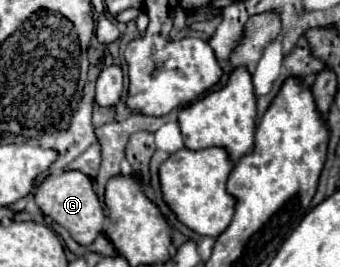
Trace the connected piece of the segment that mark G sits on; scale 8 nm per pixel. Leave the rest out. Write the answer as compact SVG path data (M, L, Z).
M69 170L55 178L43 180L35 192L35 204L41 208L45 216L63 226L71 234L71 238L83 246L89 246L103 232L105 226L103 208L99 204L97 194L93 192L93 180L83 172Z

